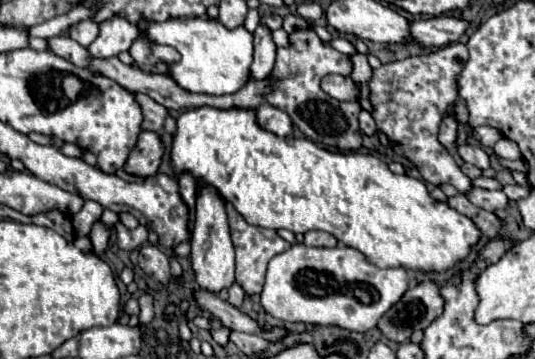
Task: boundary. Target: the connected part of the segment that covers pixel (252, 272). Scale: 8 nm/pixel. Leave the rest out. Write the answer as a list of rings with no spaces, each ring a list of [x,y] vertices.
[[[225,203],[225,211],[227,211],[227,217],[229,217],[231,239],[233,239],[235,253],[237,253],[237,273],[235,273],[235,279],[237,279],[237,283],[243,287],[245,295],[259,295],[261,289],[263,289],[263,279],[265,279],[267,263],[269,263],[275,255],[279,255],[279,253],[283,253],[285,249],[289,249],[291,245],[289,245],[285,239],[281,239],[281,237],[277,235],[277,231],[249,225],[249,223],[233,209],[233,205]]]

